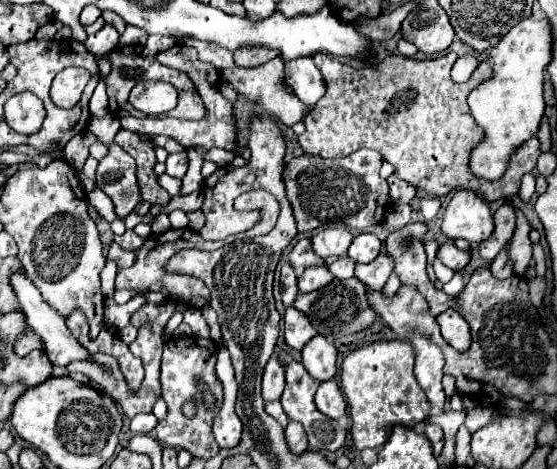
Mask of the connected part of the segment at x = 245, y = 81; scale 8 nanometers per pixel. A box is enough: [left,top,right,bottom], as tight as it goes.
[179,37,311,127]

